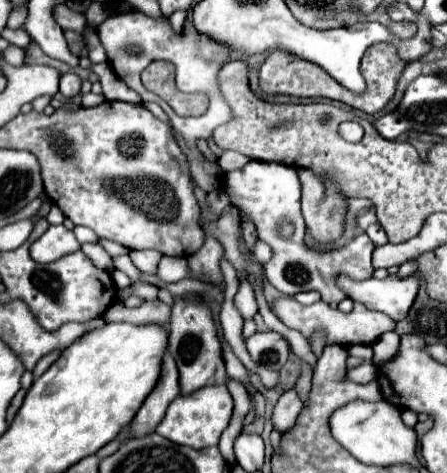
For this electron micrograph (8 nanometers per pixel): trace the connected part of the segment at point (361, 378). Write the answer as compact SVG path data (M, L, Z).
M364 362L358 367L348 369L347 378L355 383L365 384L377 377L377 366L372 362Z

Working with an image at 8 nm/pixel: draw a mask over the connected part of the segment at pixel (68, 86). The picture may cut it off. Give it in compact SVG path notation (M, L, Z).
M65 73L65 75L61 75L59 93L61 93L65 99L77 97L79 91L81 91L81 79L79 79L79 75L75 75L75 73Z

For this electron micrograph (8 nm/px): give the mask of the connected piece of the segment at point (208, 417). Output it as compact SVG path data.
M213 385L213 387L201 387L199 391L193 391L191 395L179 395L167 409L163 421L157 425L157 433L165 439L171 439L173 443L187 445L191 449L205 449L219 443L221 433L229 425L233 413L233 399L225 385Z

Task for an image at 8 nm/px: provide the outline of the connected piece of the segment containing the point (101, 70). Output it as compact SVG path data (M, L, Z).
M109 63L94 64L90 71L98 76L107 100L141 103L139 95L115 74Z

